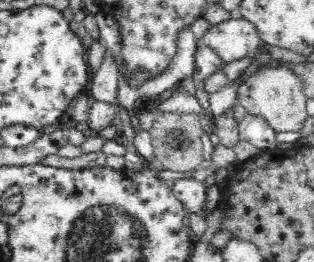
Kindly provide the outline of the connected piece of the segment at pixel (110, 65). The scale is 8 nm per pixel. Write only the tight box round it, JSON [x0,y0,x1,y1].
[89,50,119,105]

